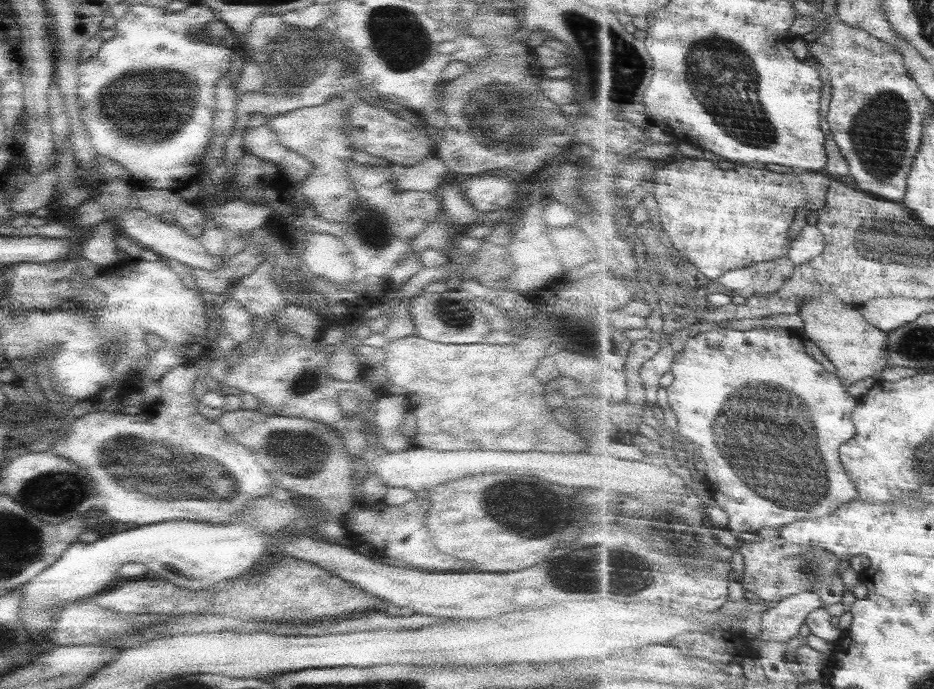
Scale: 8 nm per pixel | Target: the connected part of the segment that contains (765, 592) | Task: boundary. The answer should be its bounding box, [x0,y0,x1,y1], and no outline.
[739,536,849,604]

